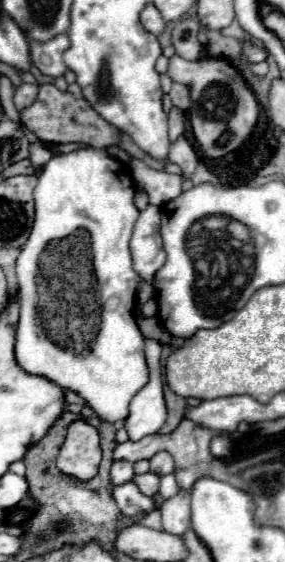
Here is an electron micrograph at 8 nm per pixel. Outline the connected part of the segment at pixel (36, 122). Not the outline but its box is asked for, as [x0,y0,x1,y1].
[21,85,117,149]

